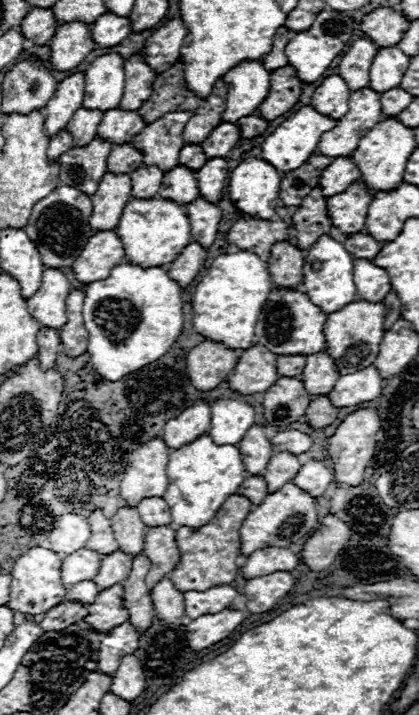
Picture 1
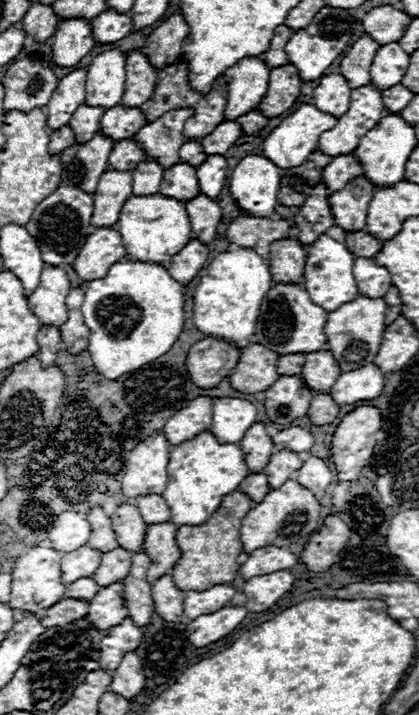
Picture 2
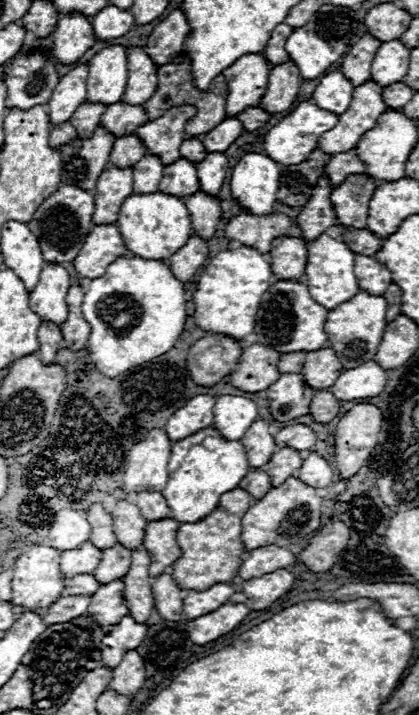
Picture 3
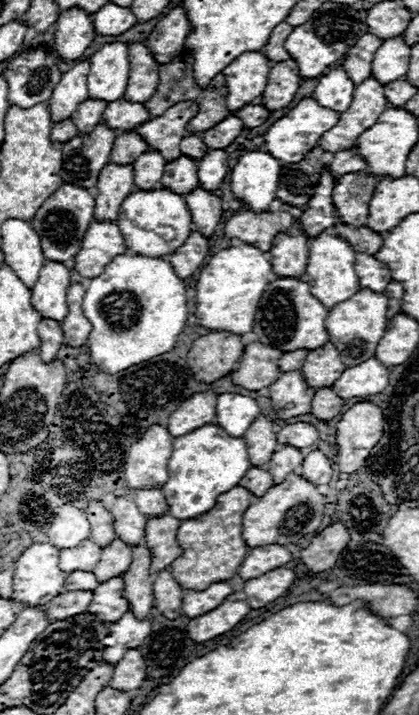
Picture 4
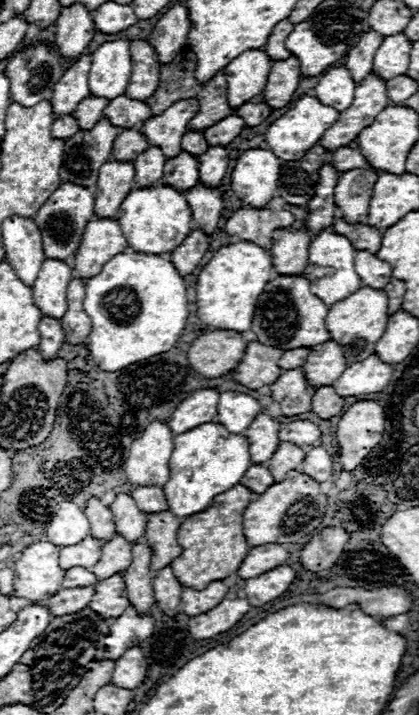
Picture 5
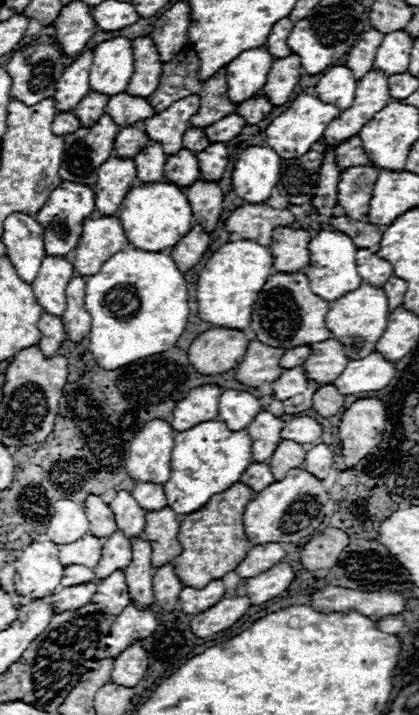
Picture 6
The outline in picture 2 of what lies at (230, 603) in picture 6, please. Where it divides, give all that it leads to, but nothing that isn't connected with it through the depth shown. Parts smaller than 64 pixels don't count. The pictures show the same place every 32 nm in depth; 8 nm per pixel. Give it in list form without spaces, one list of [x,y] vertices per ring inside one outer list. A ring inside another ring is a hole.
[[[226,606],[220,612],[198,616],[196,620],[188,622],[188,628],[186,628],[188,640],[194,648],[204,648],[204,646],[224,638],[226,634],[230,634],[244,620],[246,614],[248,614],[246,608]]]

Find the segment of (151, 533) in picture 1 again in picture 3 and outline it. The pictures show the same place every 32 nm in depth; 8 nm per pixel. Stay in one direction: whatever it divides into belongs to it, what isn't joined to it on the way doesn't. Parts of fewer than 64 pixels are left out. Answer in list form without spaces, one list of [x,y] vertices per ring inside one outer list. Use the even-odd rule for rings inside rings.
[[[172,518],[160,520],[160,522],[148,522],[142,546],[146,548],[152,560],[148,568],[150,578],[156,578],[168,572],[168,568],[172,568],[172,564],[180,558],[182,550],[178,548],[178,542],[176,542],[176,530],[178,530],[178,524]]]

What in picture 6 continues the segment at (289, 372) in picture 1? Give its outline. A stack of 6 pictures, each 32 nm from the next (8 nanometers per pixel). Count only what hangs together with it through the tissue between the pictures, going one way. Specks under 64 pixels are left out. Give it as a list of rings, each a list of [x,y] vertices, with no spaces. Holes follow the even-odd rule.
[[[298,346],[298,348],[290,348],[284,352],[284,356],[280,358],[280,366],[282,368],[296,368],[302,366],[306,362],[310,354],[310,346]]]

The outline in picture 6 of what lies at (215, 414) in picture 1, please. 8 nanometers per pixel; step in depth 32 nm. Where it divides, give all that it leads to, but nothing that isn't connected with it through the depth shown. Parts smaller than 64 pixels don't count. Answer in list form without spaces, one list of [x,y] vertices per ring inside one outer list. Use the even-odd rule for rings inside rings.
[[[226,390],[220,396],[218,420],[224,420],[232,432],[238,432],[238,430],[246,430],[260,410],[262,410],[260,400],[250,392]]]

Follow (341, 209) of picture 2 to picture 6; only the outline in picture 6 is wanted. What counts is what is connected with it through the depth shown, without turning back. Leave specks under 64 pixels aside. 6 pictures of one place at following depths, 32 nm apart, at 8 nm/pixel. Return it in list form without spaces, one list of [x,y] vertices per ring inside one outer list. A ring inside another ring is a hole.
[[[354,166],[340,174],[340,184],[336,186],[336,202],[342,206],[348,218],[366,222],[368,202],[372,198],[376,178],[378,170],[372,166]]]

